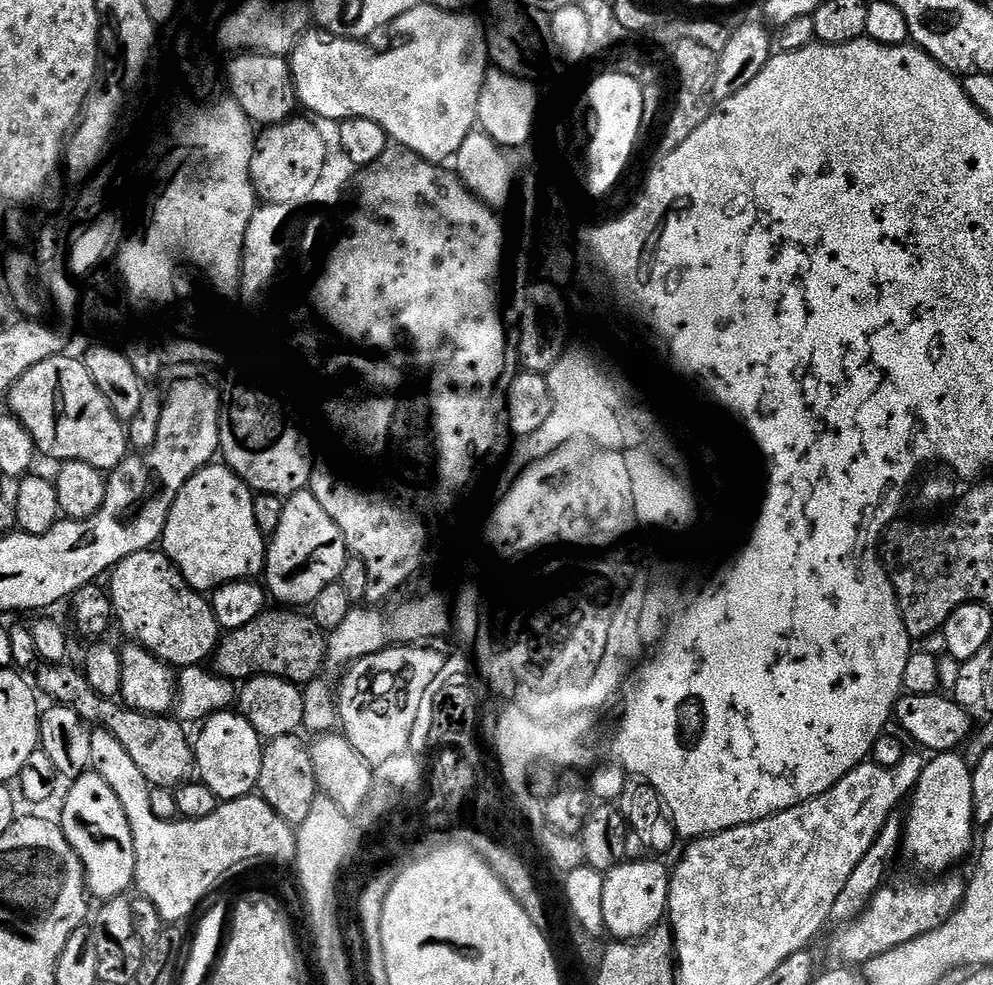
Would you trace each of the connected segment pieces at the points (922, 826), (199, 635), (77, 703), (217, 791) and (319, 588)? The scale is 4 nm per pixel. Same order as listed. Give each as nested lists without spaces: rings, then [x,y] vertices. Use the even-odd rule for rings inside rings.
[[[959,751],[955,752],[941,752],[939,754],[933,755],[931,759],[927,761],[924,768],[924,773],[920,776],[920,781],[916,783],[914,791],[910,796],[910,804],[912,800],[912,810],[908,814],[908,820],[906,816],[906,823],[904,824],[904,842],[902,845],[902,856],[903,859],[913,860],[916,863],[916,868],[920,872],[928,872],[924,874],[944,874],[955,866],[959,860],[964,860],[968,856],[968,851],[972,848],[972,828],[974,829],[974,786],[972,785],[972,768],[970,764],[960,757],[961,753]]]
[[[151,551],[139,552],[116,565],[107,577],[106,600],[110,612],[116,615],[116,624],[136,644],[141,644],[149,657],[173,669],[194,668],[216,651],[218,632],[196,612],[184,605],[174,585],[164,573],[165,565],[152,557]]]
[[[64,666],[45,667],[38,676],[38,686],[43,694],[57,707],[73,708],[80,720],[92,725],[100,722],[107,732],[118,741],[120,747],[130,756],[131,762],[141,774],[149,787],[159,791],[175,791],[187,779],[186,767],[191,767],[192,748],[185,740],[185,727],[179,721],[168,718],[151,720],[141,712],[131,709],[114,709],[111,699],[99,697],[92,689],[84,688],[85,679],[81,673],[76,673]]]
[[[221,710],[215,716],[209,716],[203,721],[200,733],[194,740],[194,771],[196,770],[199,783],[207,786],[216,796],[217,801],[227,802],[230,800],[242,800],[253,795],[254,789],[260,782],[260,771],[262,770],[262,754],[264,748],[259,735],[254,729],[235,711]]]
[[[296,502],[289,503],[288,509],[280,512],[280,521],[278,522],[278,530],[274,530],[272,539],[266,545],[266,553],[268,557],[264,560],[264,584],[267,595],[273,596],[280,604],[289,604],[289,609],[300,610],[303,606],[310,606],[315,602],[320,594],[327,587],[334,584],[336,576],[336,552],[332,548],[324,545],[324,540],[320,537],[321,529],[310,522],[309,515],[301,510]]]

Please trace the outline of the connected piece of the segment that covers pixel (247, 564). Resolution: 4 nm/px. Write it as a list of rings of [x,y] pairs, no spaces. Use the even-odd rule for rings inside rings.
[[[209,474],[193,476],[182,486],[182,490],[174,498],[172,509],[164,521],[162,549],[168,555],[167,563],[180,571],[180,576],[196,592],[211,593],[224,585],[240,582],[252,568],[254,550],[246,538],[246,508],[240,505],[240,500],[220,480],[215,480]]]

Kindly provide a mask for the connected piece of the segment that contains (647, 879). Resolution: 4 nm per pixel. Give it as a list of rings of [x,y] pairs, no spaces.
[[[646,858],[641,862],[620,864],[613,872],[604,876],[602,890],[602,911],[604,932],[616,942],[640,940],[647,932],[652,932],[665,923],[668,915],[669,865],[656,858]]]

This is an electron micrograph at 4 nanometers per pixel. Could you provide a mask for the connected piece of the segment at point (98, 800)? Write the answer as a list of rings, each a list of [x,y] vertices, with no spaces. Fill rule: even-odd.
[[[91,770],[71,781],[69,788],[72,789],[64,796],[64,809],[58,823],[84,868],[88,895],[96,902],[123,897],[124,891],[133,887],[136,875],[134,842],[118,798],[110,786],[106,786],[106,782],[102,782],[102,778]]]

